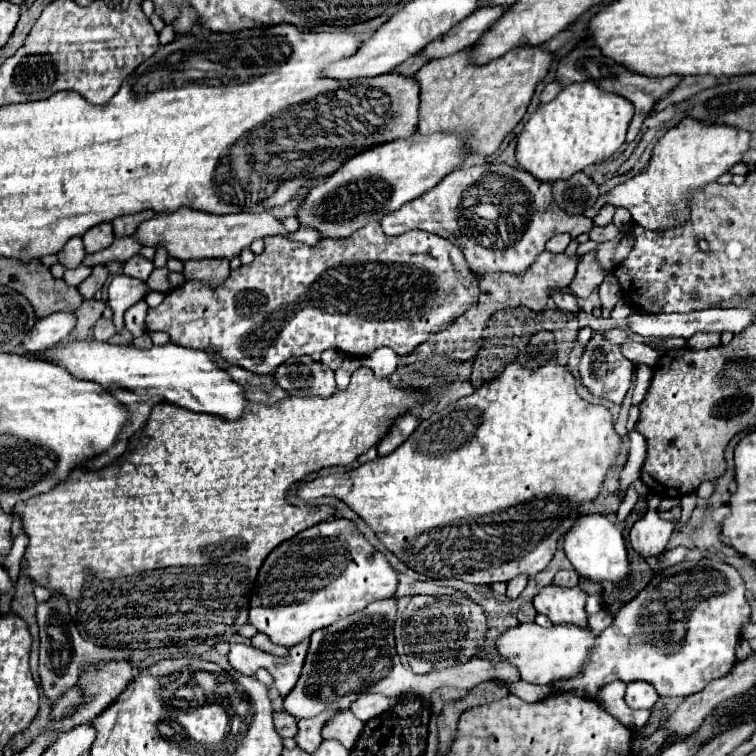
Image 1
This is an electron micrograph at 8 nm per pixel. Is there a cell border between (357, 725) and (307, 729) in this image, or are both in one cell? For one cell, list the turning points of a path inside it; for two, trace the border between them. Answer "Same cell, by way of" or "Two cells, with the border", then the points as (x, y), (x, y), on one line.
Two cells, with the border (323, 740), (321, 735), (322, 728), (325, 728), (325, 725), (328, 723), (328, 720), (331, 720), (333, 717), (336, 717), (341, 711)

